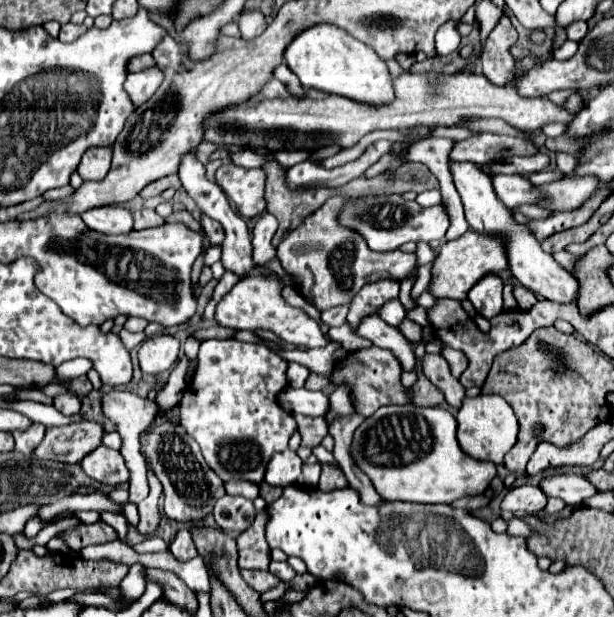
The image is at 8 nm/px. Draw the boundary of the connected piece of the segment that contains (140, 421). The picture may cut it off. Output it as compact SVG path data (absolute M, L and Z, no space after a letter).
M109 391L101 395L103 401L103 415L115 423L115 431L121 435L123 439L123 455L125 455L125 463L130 471L129 501L135 504L140 503L148 496L149 486L147 482L147 466L145 459L141 457L141 443L139 433L145 431L151 421L155 419L155 415L159 413L159 407L155 401L147 399L147 397L139 397L131 391Z

